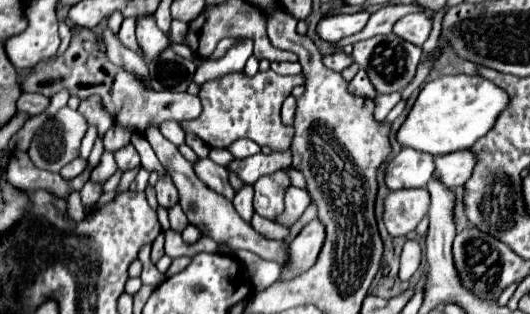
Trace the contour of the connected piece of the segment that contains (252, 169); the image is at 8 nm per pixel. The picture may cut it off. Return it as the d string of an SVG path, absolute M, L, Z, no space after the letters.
M285 150L285 152L271 152L269 156L255 154L243 160L231 160L225 168L227 172L237 174L245 184L255 184L261 176L273 174L281 166L289 166L289 164L291 164L291 152Z

